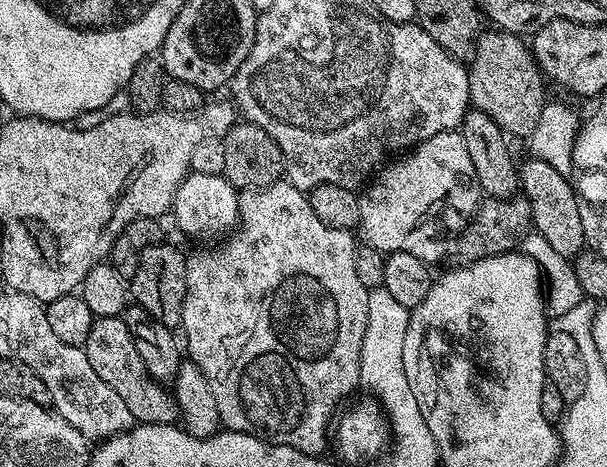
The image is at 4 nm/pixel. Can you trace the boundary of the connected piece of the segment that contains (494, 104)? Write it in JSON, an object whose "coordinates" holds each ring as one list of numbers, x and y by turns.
{"coordinates":[[494,27,488,30,488,33,487,30,480,32,475,38,475,66,467,69,471,105,489,115,489,119,493,119,493,123,497,123,512,138,530,138,533,127,537,127,537,119,541,119,545,104,543,71,522,36]]}

